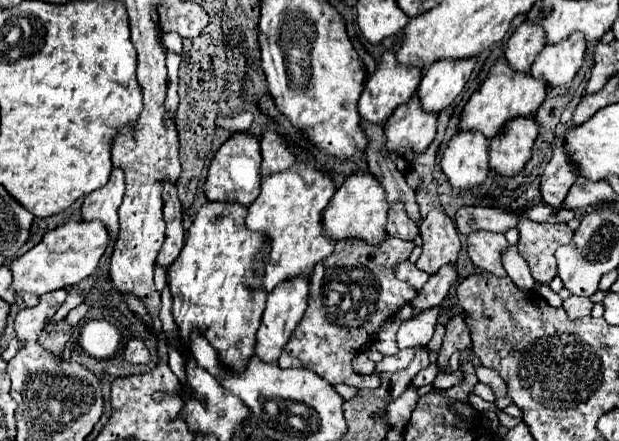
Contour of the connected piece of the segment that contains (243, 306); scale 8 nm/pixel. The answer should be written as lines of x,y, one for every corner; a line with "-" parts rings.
206,202
194,218
184,250
168,268
174,296
172,316
180,338
188,340
190,332
198,328
212,348
220,352
220,360
236,370
242,370
254,354
256,332
266,304
266,292
260,286
264,274
260,256
270,248
270,240
262,232
248,230
244,218
246,208
236,202

